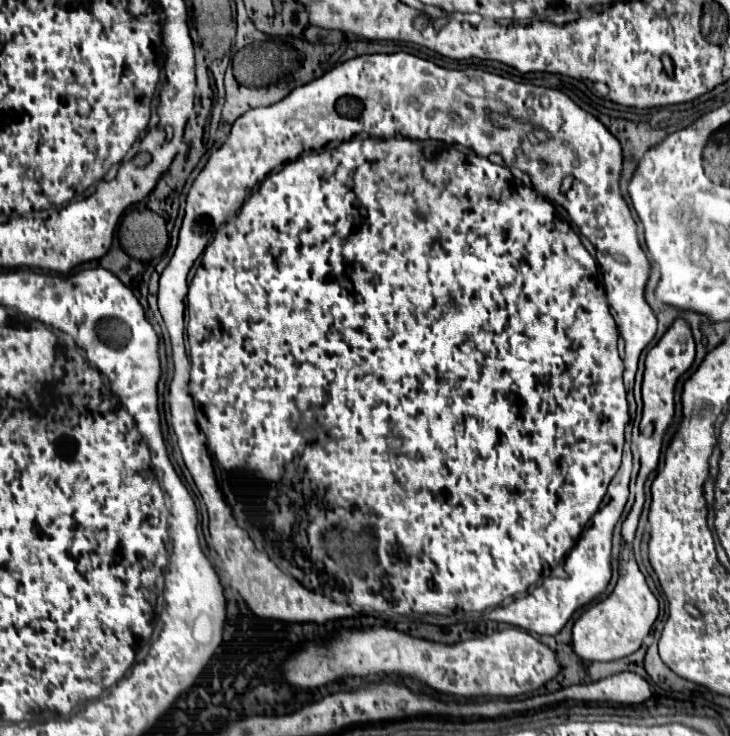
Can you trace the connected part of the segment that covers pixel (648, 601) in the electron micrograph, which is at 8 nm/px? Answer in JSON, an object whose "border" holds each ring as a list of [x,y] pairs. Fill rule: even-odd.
{"border":[[[634,559],[627,561],[625,565],[625,573],[623,576],[619,576],[617,580],[617,586],[613,590],[611,596],[607,596],[605,600],[593,604],[573,626],[573,650],[577,652],[579,658],[585,658],[585,660],[617,660],[617,658],[625,658],[629,654],[633,654],[635,650],[639,650],[639,646],[643,644],[643,638],[649,634],[653,622],[657,620],[659,616],[659,602],[657,598],[653,596],[653,592],[649,590],[647,586],[647,580],[645,576],[641,574],[641,571]]]}

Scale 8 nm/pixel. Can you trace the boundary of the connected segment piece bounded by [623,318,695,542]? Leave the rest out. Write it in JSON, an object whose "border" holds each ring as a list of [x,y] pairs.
{"border":[[[677,318],[673,322],[673,326],[665,332],[665,336],[647,352],[645,358],[645,374],[643,374],[643,420],[641,420],[641,436],[643,440],[639,442],[639,452],[641,452],[641,470],[637,476],[637,492],[635,492],[635,504],[627,516],[627,520],[623,522],[623,540],[631,542],[635,538],[635,530],[637,530],[637,522],[645,504],[645,492],[643,492],[643,484],[649,476],[649,472],[653,472],[659,464],[659,456],[661,456],[661,446],[663,446],[663,436],[669,428],[669,424],[675,418],[675,384],[679,380],[681,374],[685,374],[691,364],[695,360],[695,342],[691,336],[691,330],[687,326],[685,320]]]}

